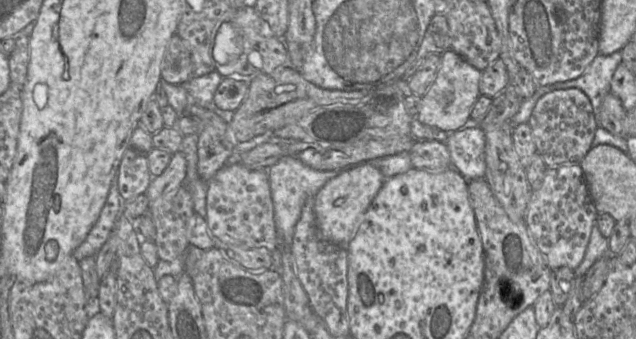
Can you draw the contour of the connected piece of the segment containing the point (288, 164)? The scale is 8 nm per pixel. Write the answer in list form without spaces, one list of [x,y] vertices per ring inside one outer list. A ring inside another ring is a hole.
[[[283,157],[269,168],[268,178],[274,207],[274,219],[280,240],[292,246],[296,225],[307,198],[316,196],[318,191],[341,171],[315,170],[296,157]]]

